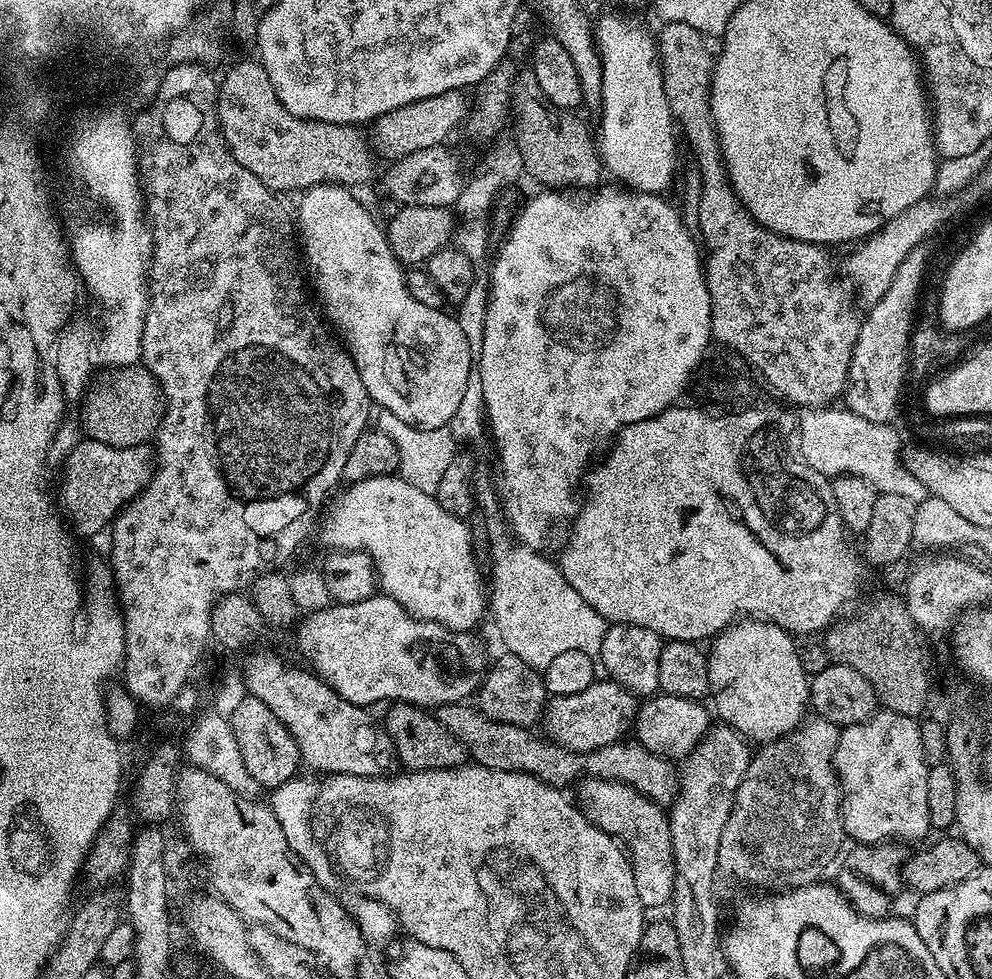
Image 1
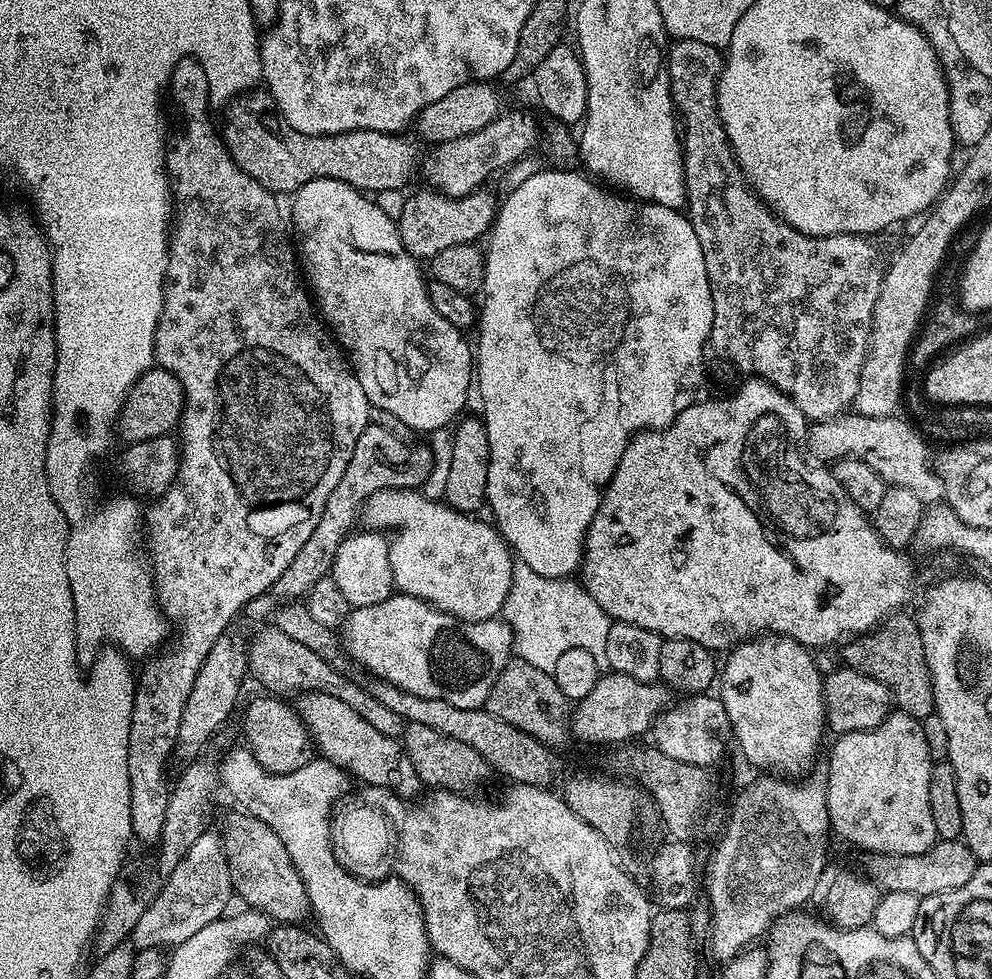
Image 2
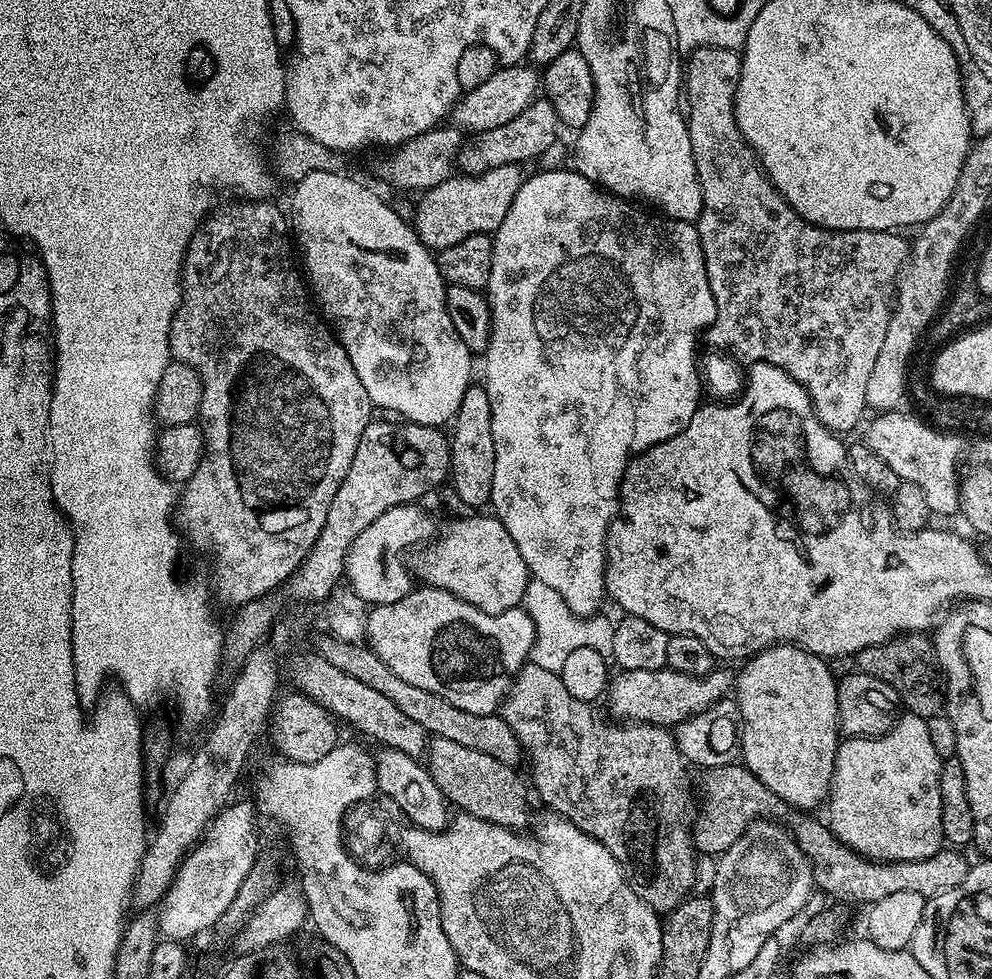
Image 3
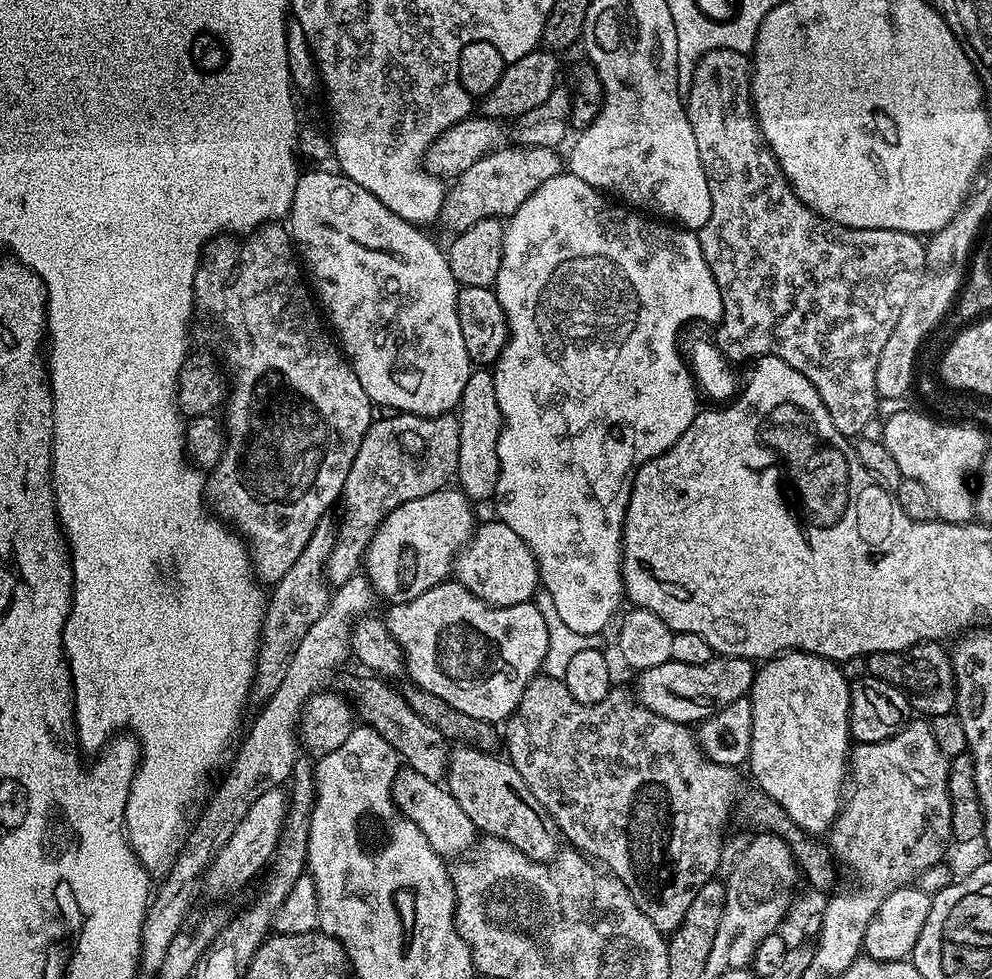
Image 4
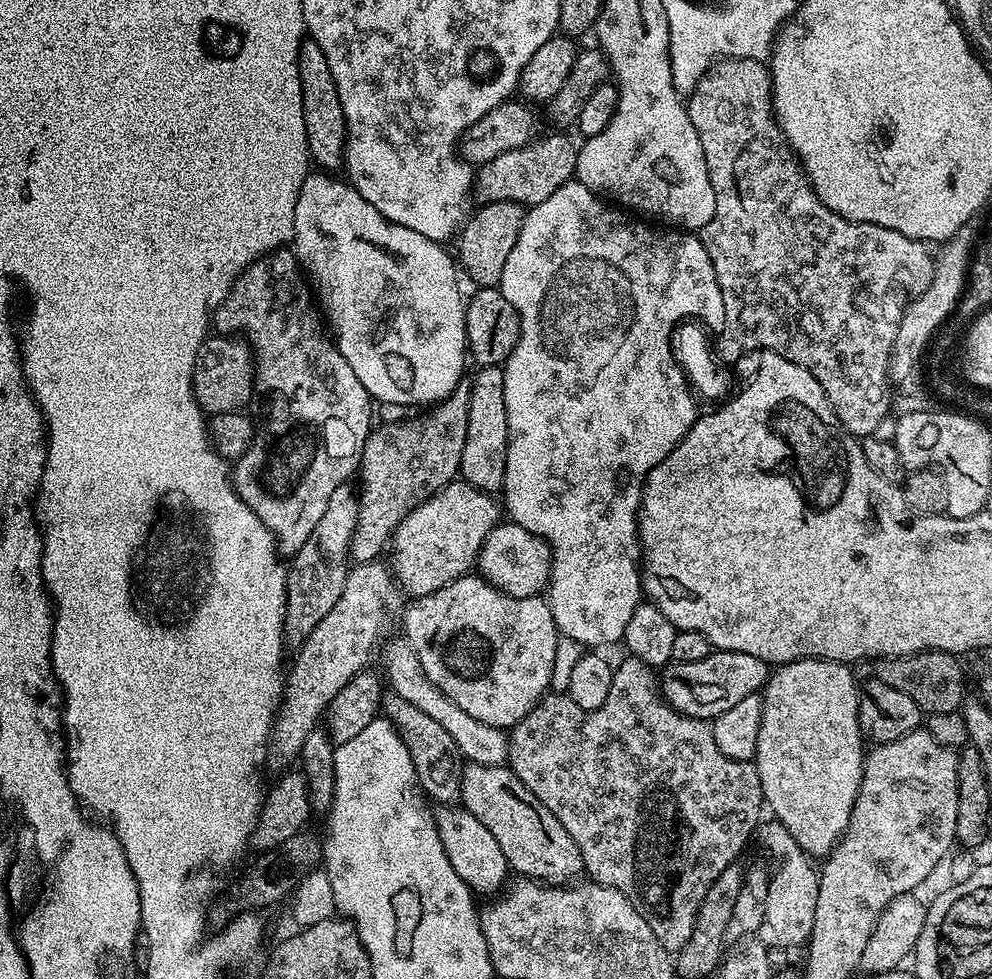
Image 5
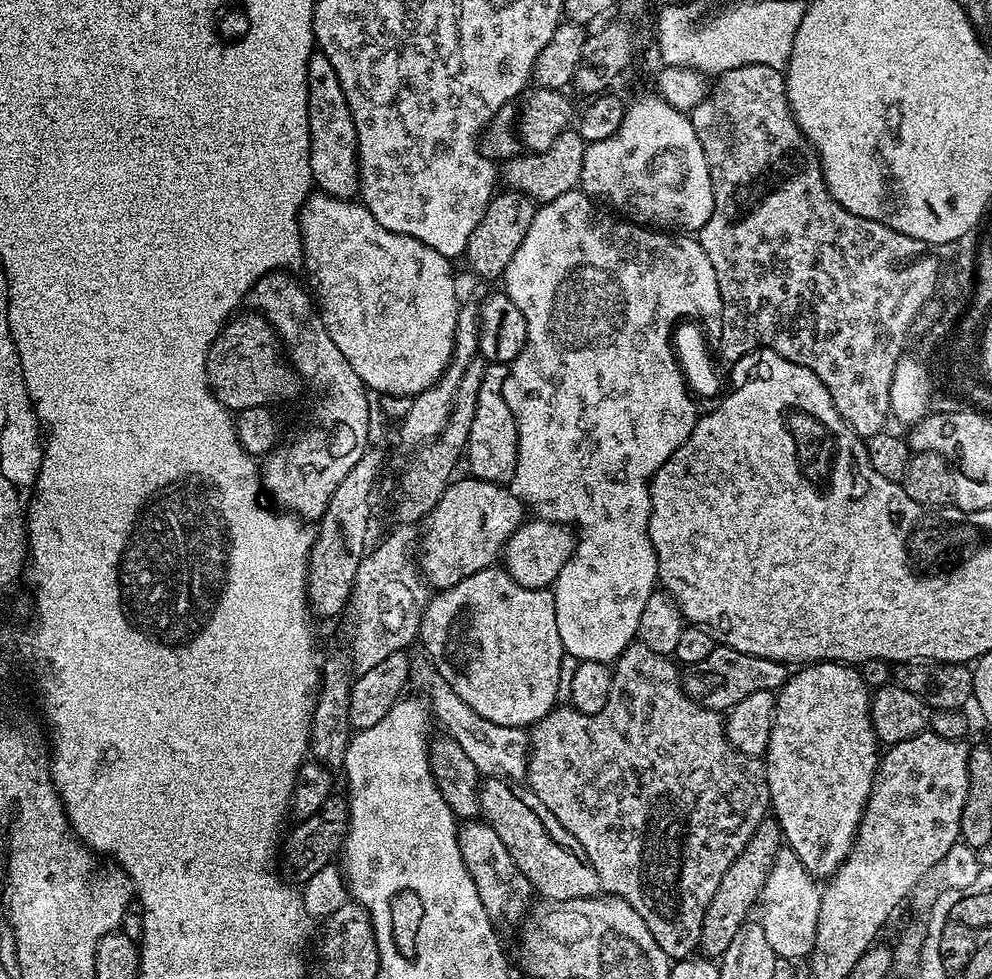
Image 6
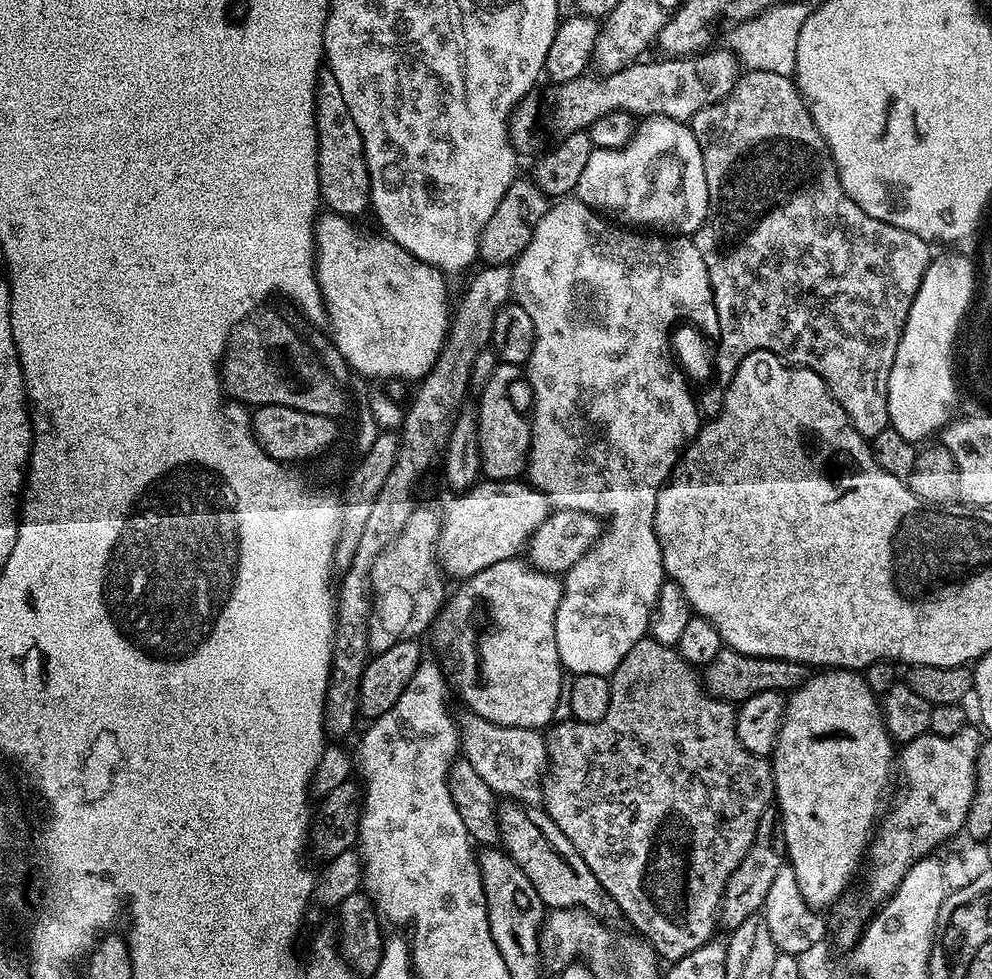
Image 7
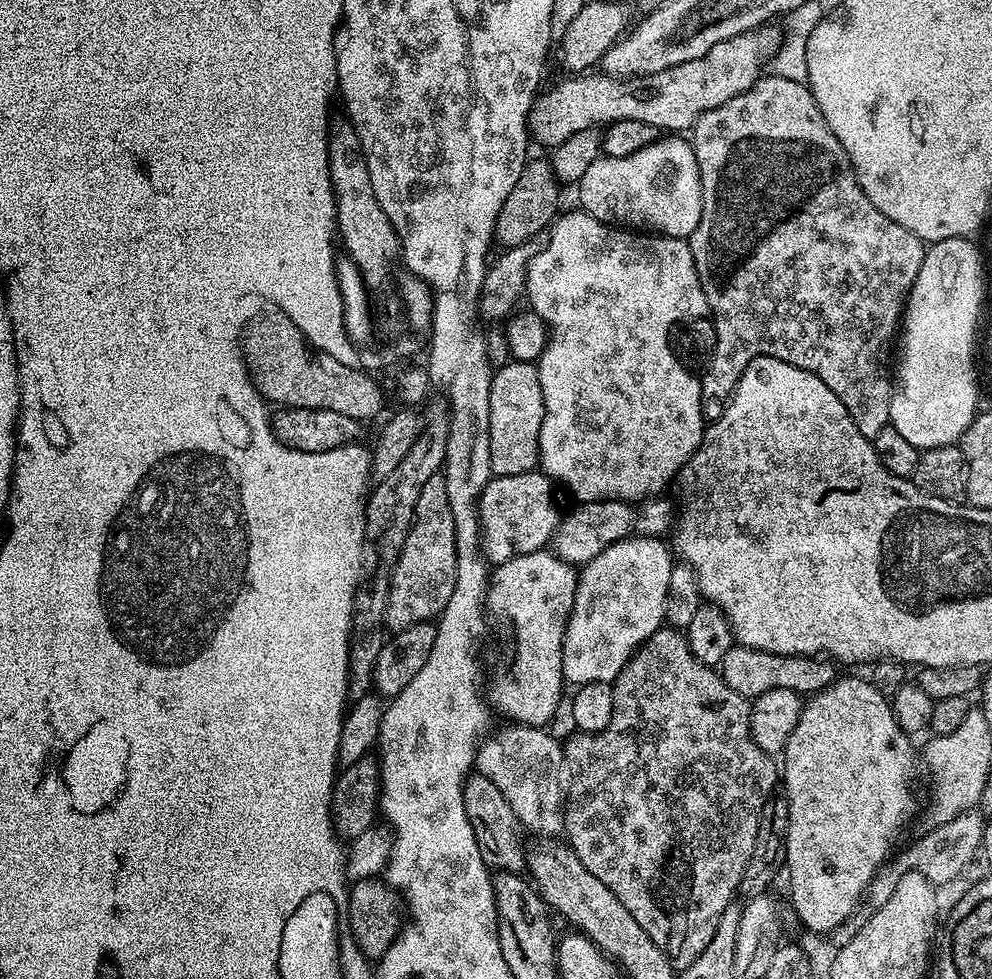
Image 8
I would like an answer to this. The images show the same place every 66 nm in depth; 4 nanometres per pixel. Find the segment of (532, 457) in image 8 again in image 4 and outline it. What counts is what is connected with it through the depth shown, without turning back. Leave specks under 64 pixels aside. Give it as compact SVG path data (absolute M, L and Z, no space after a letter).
M473 370L466 378L466 390L458 405L458 462L454 475L455 483L461 492L473 502L491 501L498 484L498 440L504 428L503 414L495 394L495 378L488 370Z

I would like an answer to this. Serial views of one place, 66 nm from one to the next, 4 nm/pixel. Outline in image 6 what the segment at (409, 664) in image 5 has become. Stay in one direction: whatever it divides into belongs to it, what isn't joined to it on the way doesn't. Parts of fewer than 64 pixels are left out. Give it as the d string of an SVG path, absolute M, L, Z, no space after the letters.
M426 654L413 655L412 665L408 671L411 687L417 688L419 695L426 701L437 725L440 724L447 735L462 746L462 751L469 756L470 762L480 772L481 777L498 776L513 782L519 781L528 775L528 732L514 726L498 726L498 722L486 722L482 714L474 714L454 690L450 690L450 682L438 674L432 665L431 658Z

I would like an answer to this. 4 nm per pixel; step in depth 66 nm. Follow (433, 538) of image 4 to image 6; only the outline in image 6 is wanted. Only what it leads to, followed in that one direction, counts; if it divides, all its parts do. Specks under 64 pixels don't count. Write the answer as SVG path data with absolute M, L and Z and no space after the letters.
M453 479L422 524L425 532L418 540L418 567L436 590L453 588L462 578L493 567L501 559L506 542L526 519L526 505L508 486L467 479Z

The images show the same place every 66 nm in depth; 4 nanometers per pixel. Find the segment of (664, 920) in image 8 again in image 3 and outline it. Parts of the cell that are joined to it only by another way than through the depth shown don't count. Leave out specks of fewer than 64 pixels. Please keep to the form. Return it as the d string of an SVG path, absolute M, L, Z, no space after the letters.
M529 662L521 668L519 674L509 684L508 693L505 694L504 701L499 706L498 715L505 720L506 726L516 735L517 742L523 748L523 755L526 757L527 763L532 763L530 784L535 795L537 792L541 802L548 807L547 811L566 818L574 826L578 826L578 830L582 830L586 834L590 834L590 838L602 842L602 846L606 846L606 850L610 850L610 854L614 854L616 861L622 865L624 877L628 879L630 886L638 894L638 898L642 898L642 902L646 902L646 906L650 906L658 914L673 912L683 900L688 899L690 893L695 889L692 887L696 884L698 853L692 843L694 806L692 808L692 776L688 773L690 765L678 750L675 735L665 725L603 720L592 708L595 707L591 703L574 698L574 694L570 694L570 690L566 690L566 686L562 686L560 673L542 670L542 666Z

